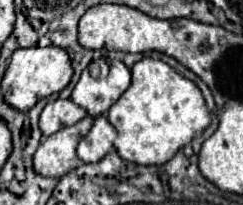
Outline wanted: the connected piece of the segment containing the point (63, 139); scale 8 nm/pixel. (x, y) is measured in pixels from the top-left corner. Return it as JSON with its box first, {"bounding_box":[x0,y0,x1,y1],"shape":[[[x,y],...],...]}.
{"bounding_box":[34,117,94,179],"shape":[[[84,117],[76,125],[64,127],[62,131],[46,137],[46,141],[40,143],[38,151],[34,153],[34,171],[44,177],[60,179],[62,175],[78,169],[82,161],[76,155],[76,147],[80,139],[90,131],[92,123],[94,117]]]}

